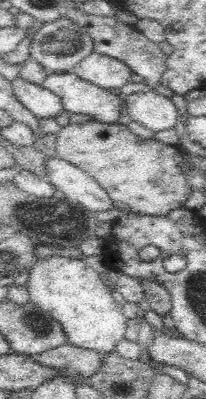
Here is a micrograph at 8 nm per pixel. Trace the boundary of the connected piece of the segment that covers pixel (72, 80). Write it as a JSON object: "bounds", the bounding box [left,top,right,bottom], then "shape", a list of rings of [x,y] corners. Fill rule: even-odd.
{"bounds":[42,72,124,124],"shape":[[[72,72],[48,75],[42,87],[58,95],[62,110],[69,115],[90,115],[107,124],[124,120],[124,103],[114,91],[103,90]]]}

